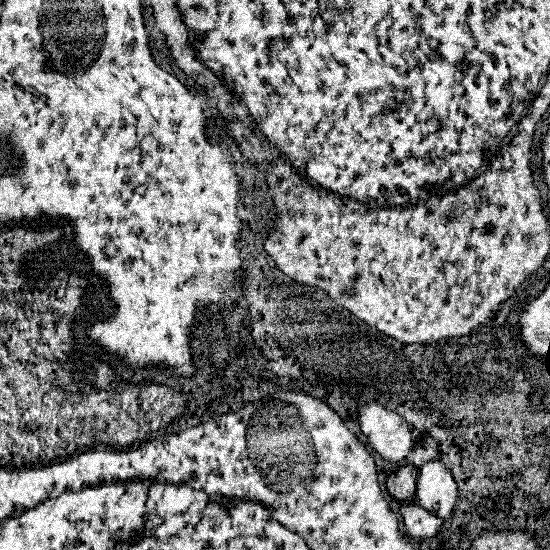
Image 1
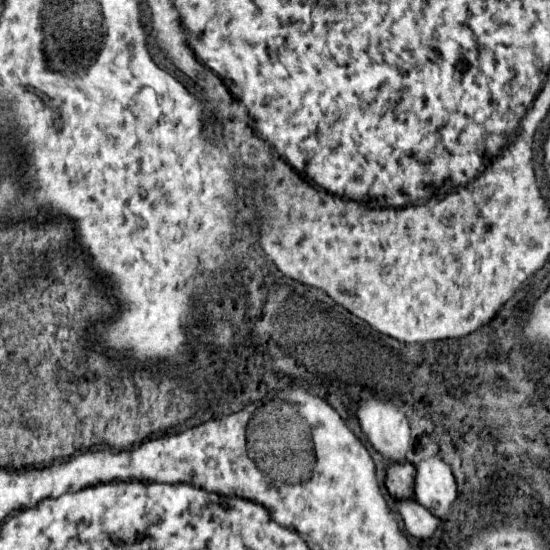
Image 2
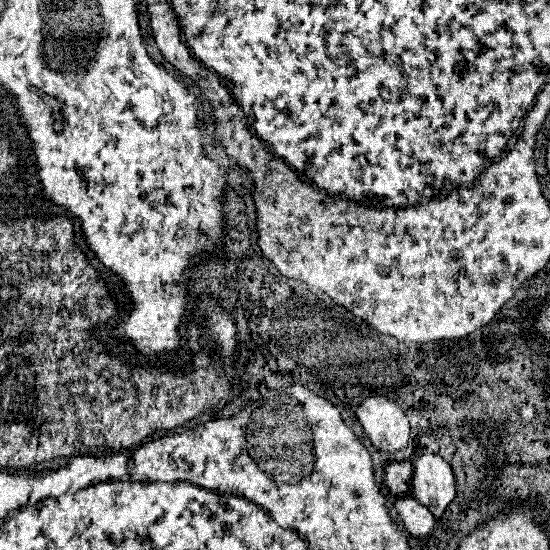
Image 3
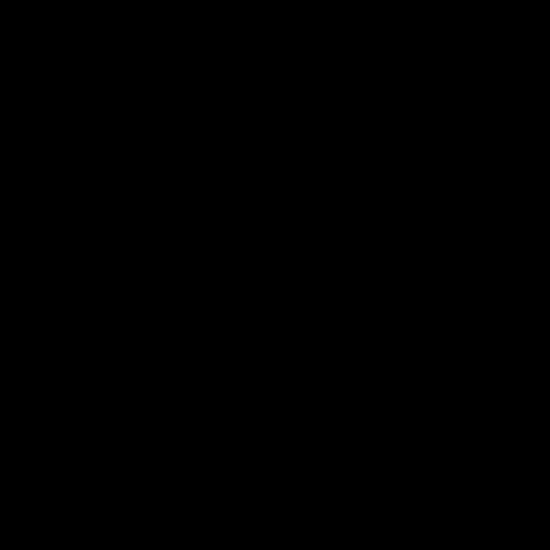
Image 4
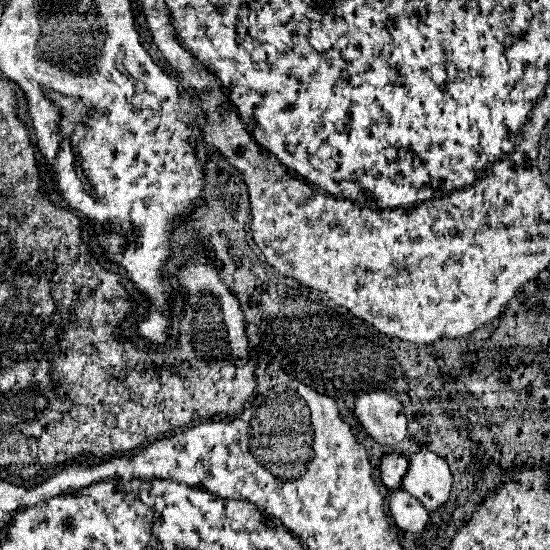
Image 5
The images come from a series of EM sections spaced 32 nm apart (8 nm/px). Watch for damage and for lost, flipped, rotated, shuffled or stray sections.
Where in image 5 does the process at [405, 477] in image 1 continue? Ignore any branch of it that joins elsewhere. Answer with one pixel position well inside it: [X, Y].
[394, 466]

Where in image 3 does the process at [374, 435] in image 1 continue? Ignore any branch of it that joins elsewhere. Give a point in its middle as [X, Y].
[382, 419]

